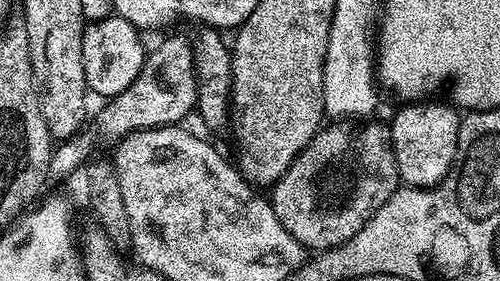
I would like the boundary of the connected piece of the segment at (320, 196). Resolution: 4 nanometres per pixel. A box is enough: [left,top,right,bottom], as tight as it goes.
[269,121,401,253]

